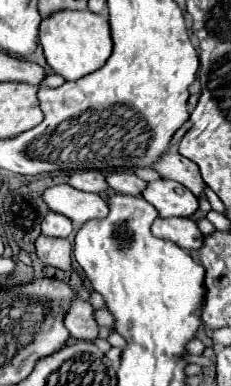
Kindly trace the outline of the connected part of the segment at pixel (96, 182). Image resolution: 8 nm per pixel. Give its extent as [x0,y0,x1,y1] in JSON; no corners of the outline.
[69,170,109,194]

